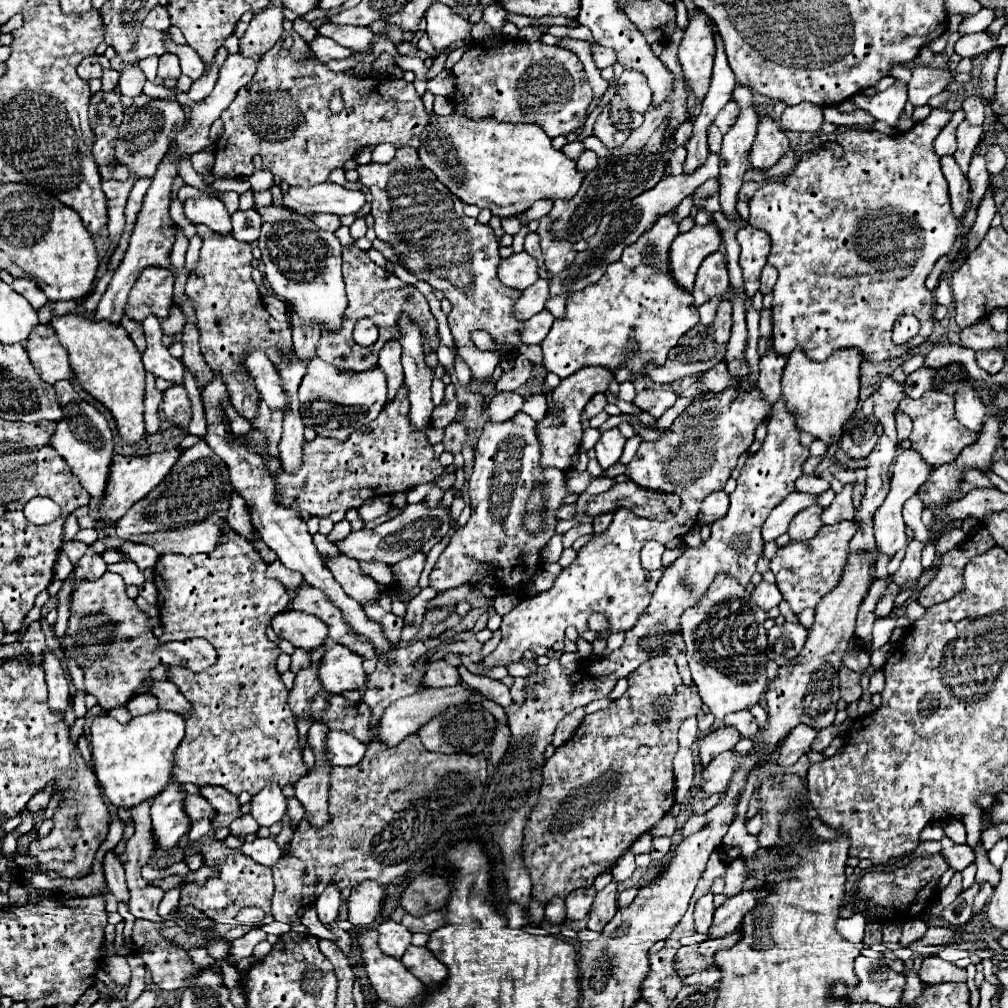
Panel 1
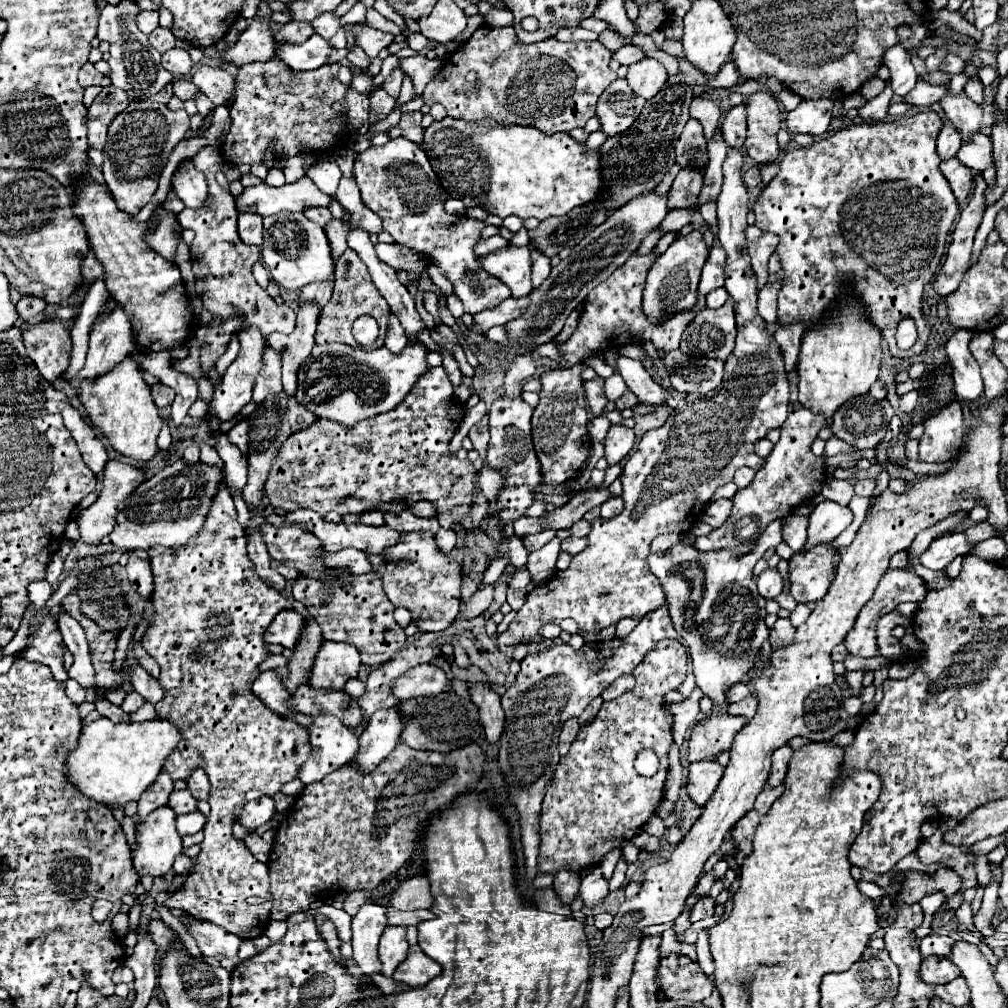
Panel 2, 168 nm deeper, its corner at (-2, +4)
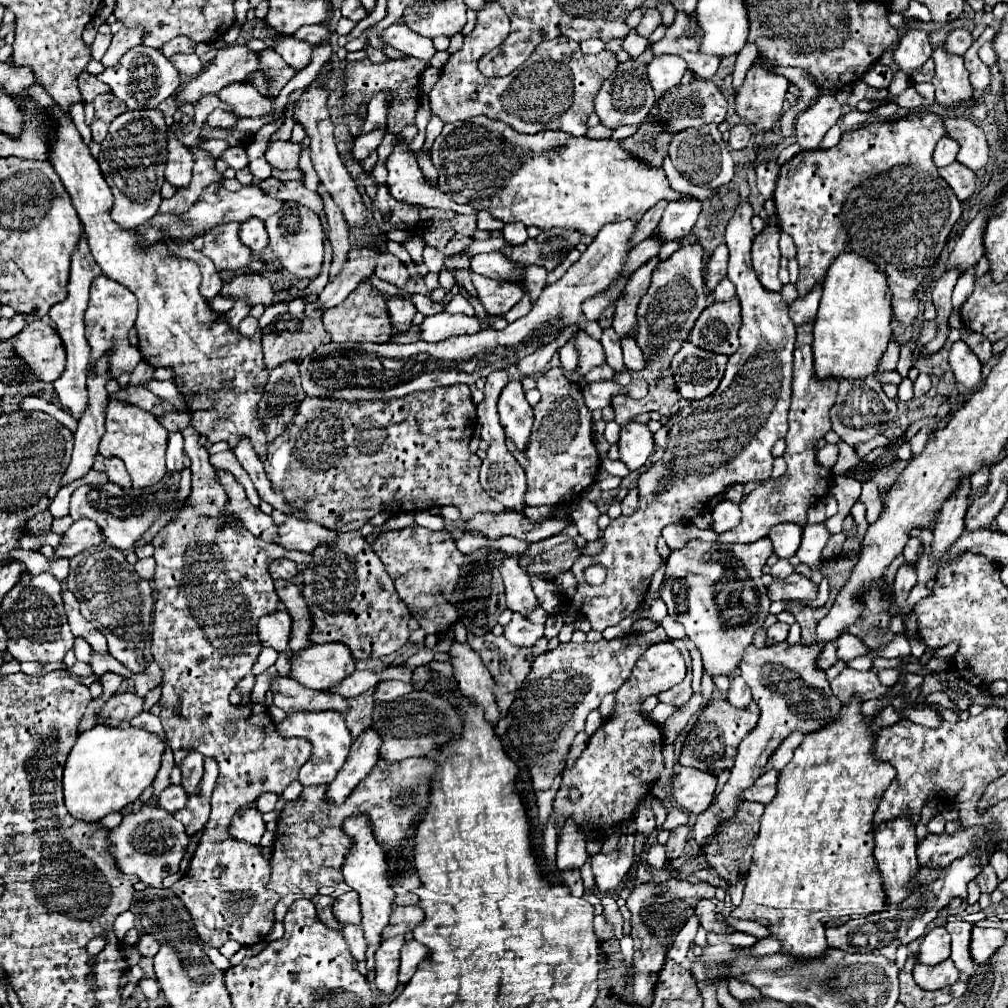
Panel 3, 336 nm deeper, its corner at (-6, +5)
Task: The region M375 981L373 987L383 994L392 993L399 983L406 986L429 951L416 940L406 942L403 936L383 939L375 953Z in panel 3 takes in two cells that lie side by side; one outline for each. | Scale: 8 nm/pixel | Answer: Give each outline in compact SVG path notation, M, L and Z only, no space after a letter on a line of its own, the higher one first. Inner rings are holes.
M403 936L383 939L375 953L375 981L373 987L383 994L392 993L399 984L400 953L406 939Z
M416 940L406 942L400 953L399 983L406 986L417 971L418 965L427 958L429 958L429 951L423 943Z

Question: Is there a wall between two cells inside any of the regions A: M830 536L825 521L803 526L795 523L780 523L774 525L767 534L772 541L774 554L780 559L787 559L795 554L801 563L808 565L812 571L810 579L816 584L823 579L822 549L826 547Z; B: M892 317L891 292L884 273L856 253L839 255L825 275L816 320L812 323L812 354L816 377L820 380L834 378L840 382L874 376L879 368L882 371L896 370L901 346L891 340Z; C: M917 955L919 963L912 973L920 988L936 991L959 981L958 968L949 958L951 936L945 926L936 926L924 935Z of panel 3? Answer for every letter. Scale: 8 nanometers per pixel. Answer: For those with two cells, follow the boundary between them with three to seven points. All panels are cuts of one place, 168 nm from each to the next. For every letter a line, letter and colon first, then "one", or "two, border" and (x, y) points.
A: two, border (803, 526), (801, 542), (795, 554)
B: two, border (890, 339), (879, 361), (879, 367)
C: two, border (949, 958), (936, 964), (919, 963)

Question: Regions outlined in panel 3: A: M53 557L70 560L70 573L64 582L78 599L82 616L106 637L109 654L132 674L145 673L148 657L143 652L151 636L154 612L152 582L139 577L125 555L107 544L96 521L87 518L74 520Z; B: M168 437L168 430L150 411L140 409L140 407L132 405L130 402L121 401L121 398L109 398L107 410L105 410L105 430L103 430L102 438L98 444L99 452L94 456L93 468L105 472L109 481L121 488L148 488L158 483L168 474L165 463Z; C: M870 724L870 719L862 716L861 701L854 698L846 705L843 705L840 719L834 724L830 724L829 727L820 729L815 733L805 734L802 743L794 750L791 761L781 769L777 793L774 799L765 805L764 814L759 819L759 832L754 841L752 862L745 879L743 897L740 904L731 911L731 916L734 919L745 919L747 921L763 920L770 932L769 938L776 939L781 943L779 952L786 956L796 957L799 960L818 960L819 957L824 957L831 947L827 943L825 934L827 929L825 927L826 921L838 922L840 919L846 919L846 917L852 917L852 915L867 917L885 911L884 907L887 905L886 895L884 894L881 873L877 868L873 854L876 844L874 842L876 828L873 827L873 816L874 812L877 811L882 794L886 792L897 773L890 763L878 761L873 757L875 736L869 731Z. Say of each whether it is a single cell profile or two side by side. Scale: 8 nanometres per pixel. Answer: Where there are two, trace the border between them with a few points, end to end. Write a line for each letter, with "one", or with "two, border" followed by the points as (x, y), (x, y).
A: two, border (105, 541), (80, 551), (70, 560)
B: two, border (98, 452), (104, 456), (116, 456), (123, 463), (132, 486)
C: one

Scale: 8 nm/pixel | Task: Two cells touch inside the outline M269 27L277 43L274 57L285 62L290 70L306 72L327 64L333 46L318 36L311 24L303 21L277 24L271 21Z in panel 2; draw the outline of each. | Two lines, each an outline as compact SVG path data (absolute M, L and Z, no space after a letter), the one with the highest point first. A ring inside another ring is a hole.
M271 21L269 27L273 31L277 47L282 47L284 44L301 44L315 34L311 24L303 21L291 21L287 24L277 24Z
M315 33L309 40L301 44L284 44L282 47L277 47L274 50L274 57L285 62L290 70L306 72L327 64L332 51L333 46L330 46L327 40Z

